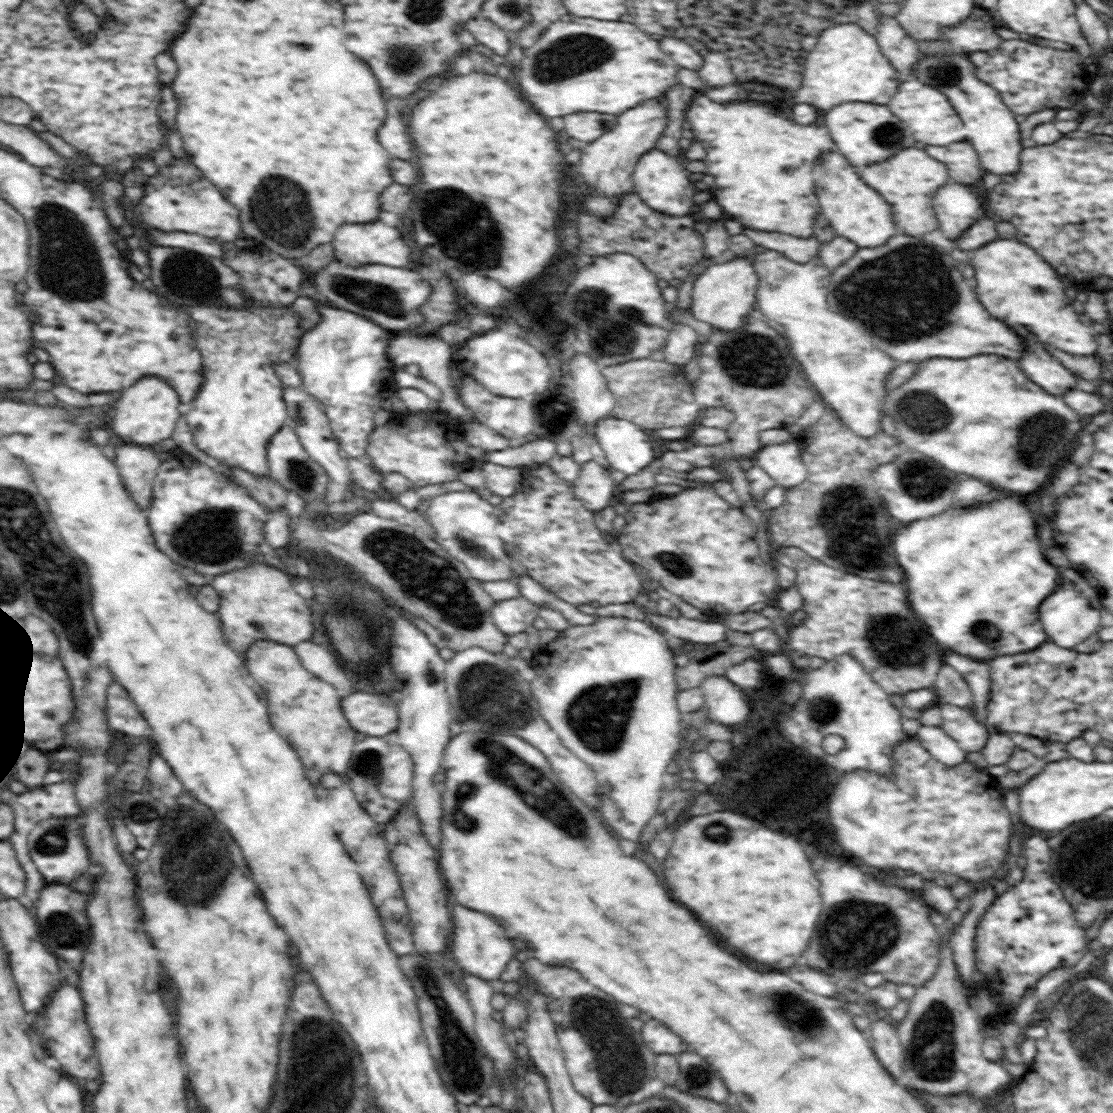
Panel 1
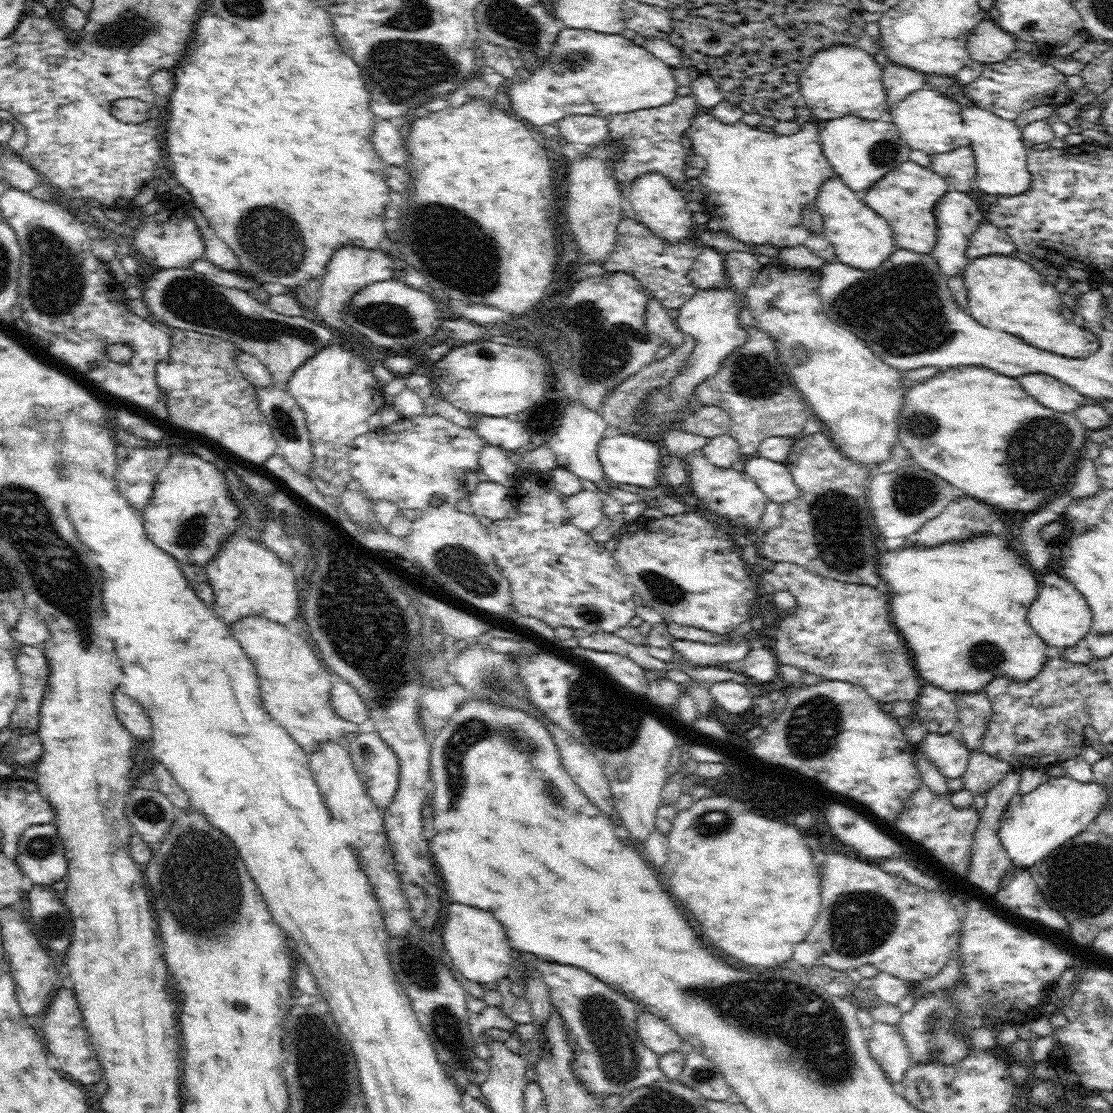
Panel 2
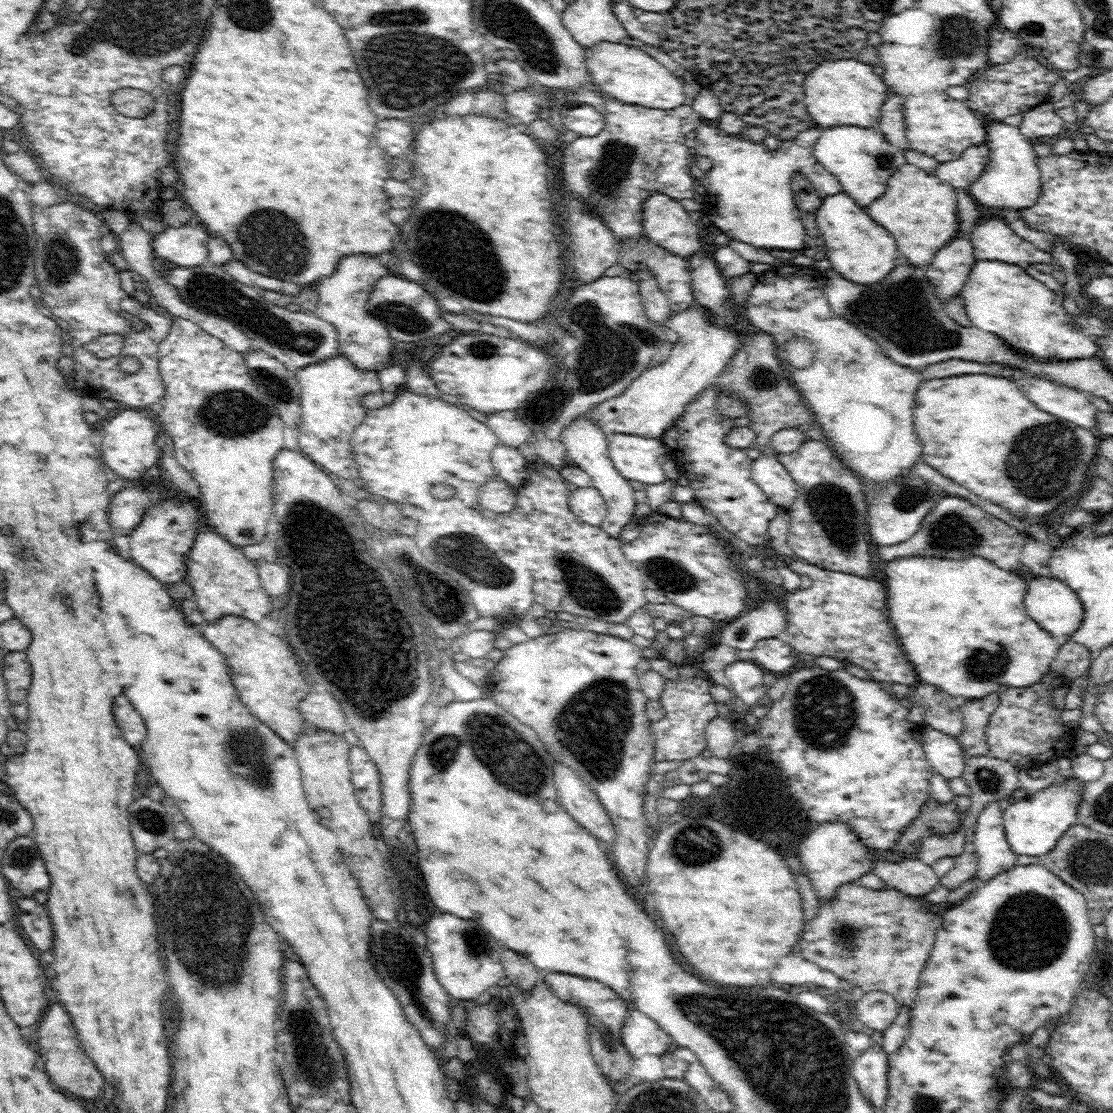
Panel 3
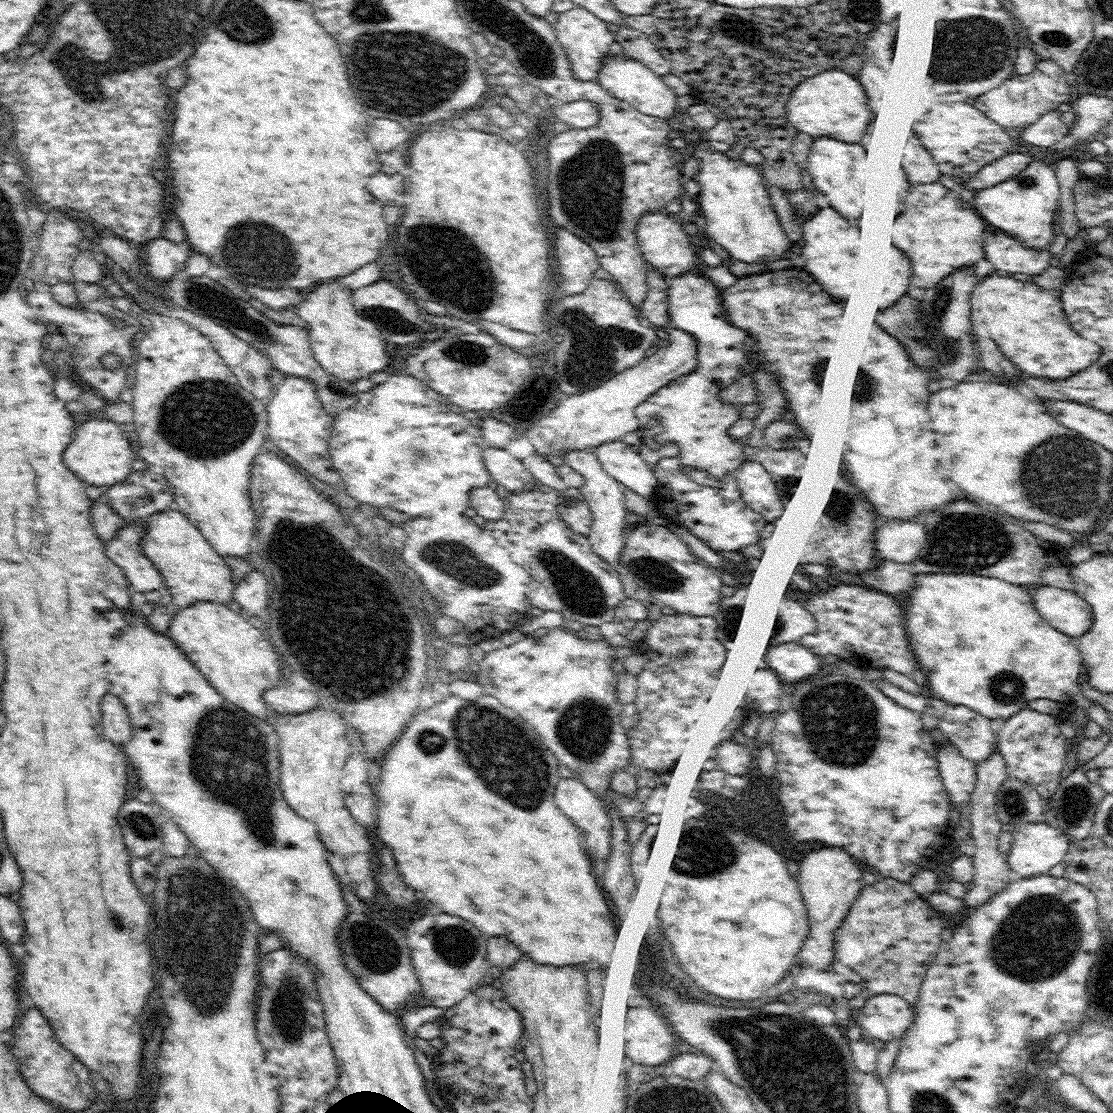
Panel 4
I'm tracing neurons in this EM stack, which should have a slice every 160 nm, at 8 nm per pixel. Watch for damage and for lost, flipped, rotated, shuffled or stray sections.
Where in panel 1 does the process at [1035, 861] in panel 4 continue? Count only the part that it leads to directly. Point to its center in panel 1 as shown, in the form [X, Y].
[1067, 792]

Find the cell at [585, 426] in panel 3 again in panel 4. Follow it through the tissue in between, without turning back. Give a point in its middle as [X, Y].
[605, 497]

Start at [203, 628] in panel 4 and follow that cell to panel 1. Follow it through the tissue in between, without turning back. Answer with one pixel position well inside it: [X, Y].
[306, 711]

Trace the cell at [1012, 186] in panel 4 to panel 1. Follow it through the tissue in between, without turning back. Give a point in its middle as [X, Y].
[992, 128]

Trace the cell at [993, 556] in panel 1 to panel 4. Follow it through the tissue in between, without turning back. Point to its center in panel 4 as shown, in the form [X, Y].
[983, 644]

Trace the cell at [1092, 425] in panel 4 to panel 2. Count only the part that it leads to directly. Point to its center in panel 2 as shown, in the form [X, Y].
[1049, 393]

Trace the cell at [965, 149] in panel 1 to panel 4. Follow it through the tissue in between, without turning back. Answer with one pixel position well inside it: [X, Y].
[1006, 168]

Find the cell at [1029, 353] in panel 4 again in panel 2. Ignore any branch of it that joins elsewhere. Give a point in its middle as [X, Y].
[1006, 294]

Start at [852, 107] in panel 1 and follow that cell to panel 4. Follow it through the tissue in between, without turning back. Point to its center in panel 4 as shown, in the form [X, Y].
[847, 174]

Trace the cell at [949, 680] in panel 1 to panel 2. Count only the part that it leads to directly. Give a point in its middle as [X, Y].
[937, 710]

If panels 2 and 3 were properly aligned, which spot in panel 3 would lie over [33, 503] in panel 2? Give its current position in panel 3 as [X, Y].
[26, 515]

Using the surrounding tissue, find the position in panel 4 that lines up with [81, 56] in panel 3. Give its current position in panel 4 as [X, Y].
[73, 54]

